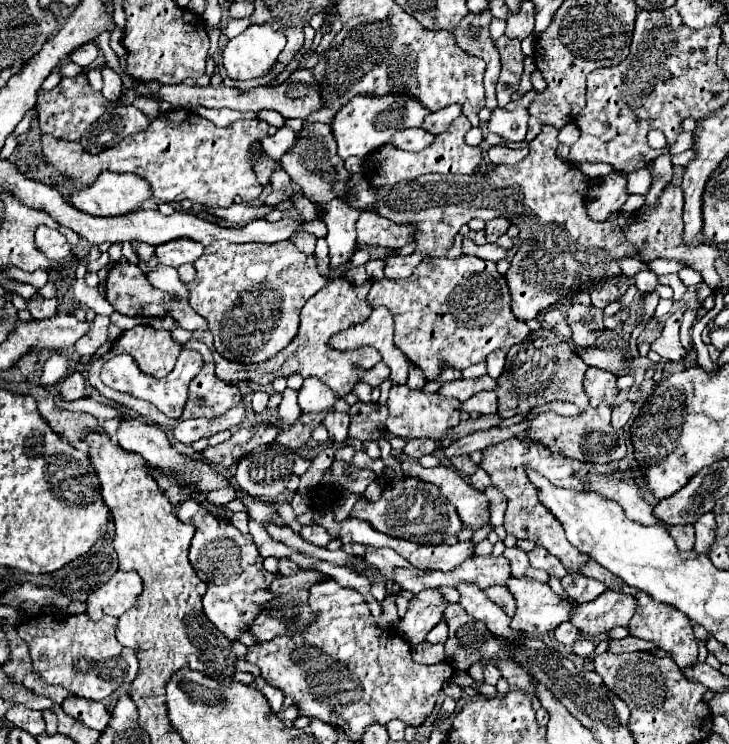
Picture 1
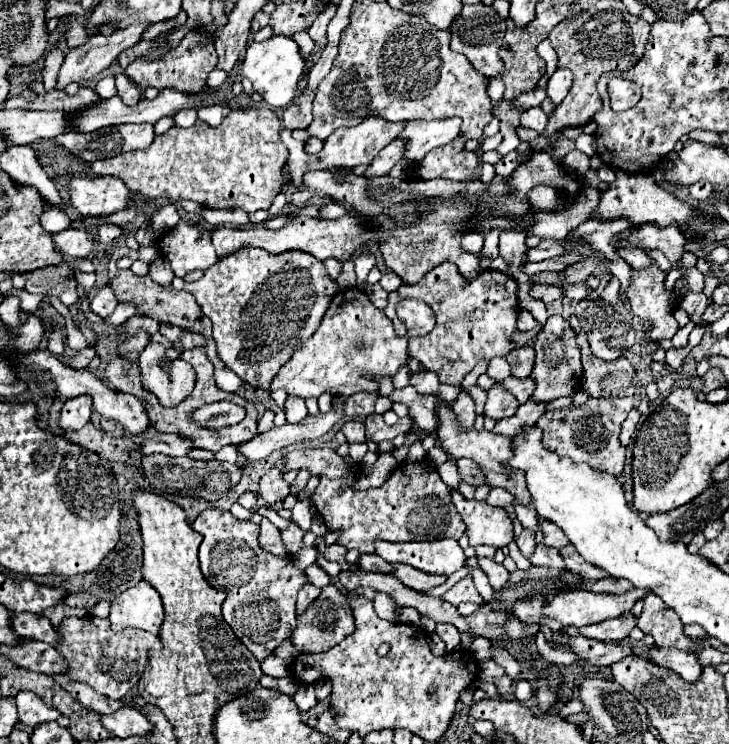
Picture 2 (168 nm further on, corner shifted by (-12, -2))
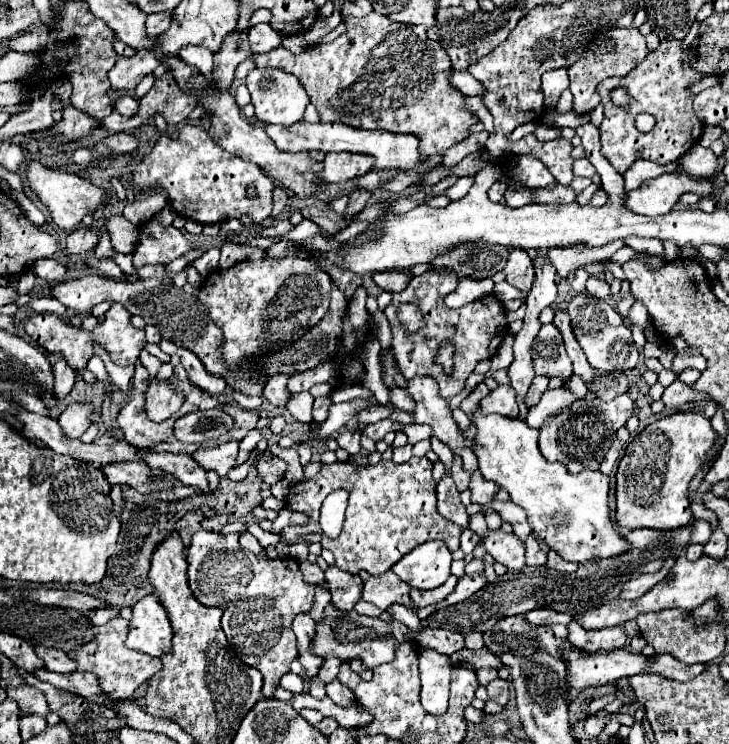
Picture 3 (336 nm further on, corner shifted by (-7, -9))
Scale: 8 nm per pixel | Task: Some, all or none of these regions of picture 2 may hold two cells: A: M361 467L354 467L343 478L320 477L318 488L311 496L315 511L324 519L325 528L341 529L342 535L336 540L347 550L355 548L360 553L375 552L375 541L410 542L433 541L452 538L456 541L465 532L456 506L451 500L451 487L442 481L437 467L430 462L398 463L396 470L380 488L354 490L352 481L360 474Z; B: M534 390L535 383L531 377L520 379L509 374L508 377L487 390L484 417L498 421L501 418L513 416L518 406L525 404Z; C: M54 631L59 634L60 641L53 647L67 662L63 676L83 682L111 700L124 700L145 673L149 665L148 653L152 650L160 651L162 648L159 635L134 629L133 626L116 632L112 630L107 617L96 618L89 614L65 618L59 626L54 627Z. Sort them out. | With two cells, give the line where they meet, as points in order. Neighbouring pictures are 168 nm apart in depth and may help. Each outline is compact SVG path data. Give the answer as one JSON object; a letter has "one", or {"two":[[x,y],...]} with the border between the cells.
{"A":"one","B":{"two":[[499,382],[510,393],[519,404]]},"C":"one"}

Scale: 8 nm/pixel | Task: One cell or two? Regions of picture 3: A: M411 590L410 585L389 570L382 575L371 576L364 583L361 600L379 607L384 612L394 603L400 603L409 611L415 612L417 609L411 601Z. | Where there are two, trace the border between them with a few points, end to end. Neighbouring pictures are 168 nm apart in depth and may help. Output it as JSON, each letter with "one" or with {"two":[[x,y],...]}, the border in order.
{"A":"one"}

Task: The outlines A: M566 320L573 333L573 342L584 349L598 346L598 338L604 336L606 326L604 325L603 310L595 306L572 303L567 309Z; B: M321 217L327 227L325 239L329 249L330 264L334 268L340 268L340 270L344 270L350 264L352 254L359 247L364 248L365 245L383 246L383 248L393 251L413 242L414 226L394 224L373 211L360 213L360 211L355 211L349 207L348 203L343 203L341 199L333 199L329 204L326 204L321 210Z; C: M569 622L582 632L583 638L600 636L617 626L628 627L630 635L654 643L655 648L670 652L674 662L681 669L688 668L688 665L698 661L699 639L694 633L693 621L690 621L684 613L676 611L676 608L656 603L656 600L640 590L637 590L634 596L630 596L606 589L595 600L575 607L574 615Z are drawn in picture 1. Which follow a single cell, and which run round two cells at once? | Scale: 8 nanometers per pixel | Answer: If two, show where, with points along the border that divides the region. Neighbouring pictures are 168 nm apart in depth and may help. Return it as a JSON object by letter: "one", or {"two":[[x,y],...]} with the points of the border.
{"A":"one","B":{"two":[[360,213],[357,221],[356,235],[356,245],[358,247]]},"C":{"two":[[634,596],[636,606],[628,620],[627,626]]}}

